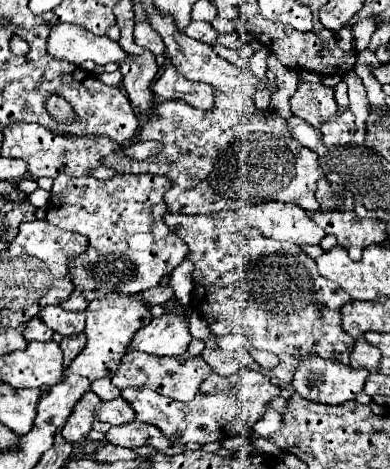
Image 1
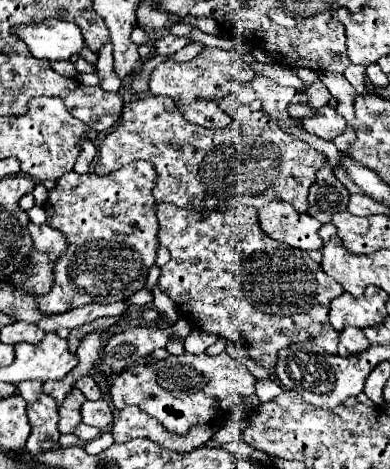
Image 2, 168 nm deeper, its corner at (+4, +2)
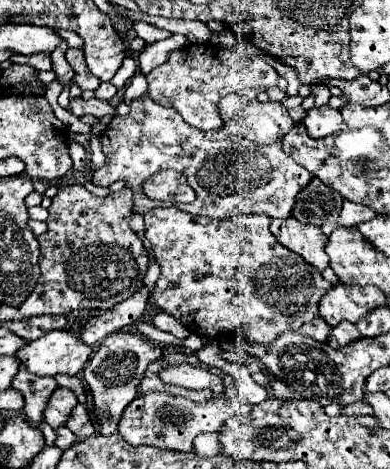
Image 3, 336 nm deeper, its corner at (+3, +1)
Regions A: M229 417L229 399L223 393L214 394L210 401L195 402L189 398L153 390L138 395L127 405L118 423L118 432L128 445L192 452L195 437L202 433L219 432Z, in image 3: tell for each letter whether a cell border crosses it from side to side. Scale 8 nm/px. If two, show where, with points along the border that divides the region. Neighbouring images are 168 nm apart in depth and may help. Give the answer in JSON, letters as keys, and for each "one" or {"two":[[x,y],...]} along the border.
{"A":"one"}

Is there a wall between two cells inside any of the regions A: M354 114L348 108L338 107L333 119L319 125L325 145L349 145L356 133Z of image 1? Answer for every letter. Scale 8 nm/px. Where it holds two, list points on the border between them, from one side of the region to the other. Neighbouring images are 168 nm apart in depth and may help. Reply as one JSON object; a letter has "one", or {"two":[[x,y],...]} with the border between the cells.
{"A":"one"}

